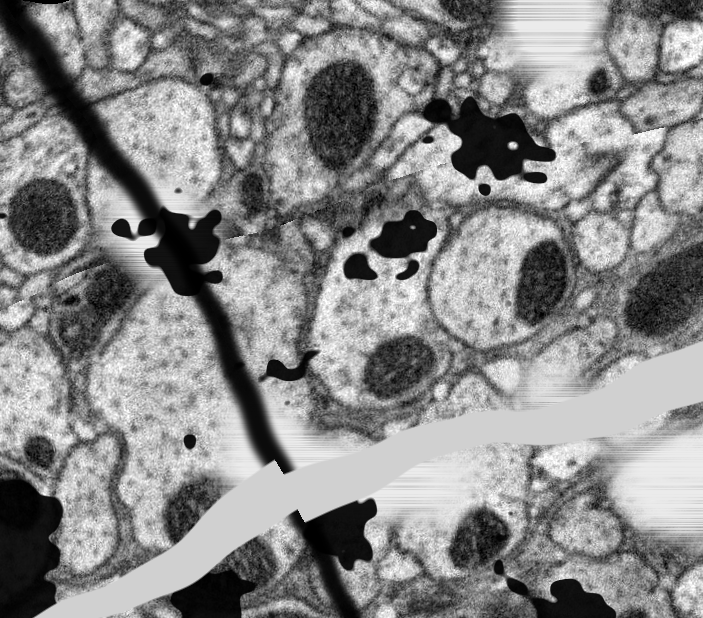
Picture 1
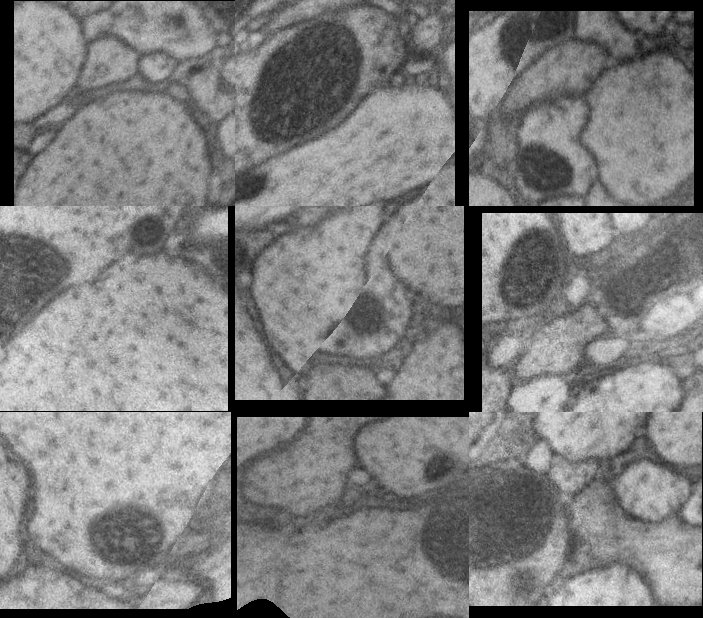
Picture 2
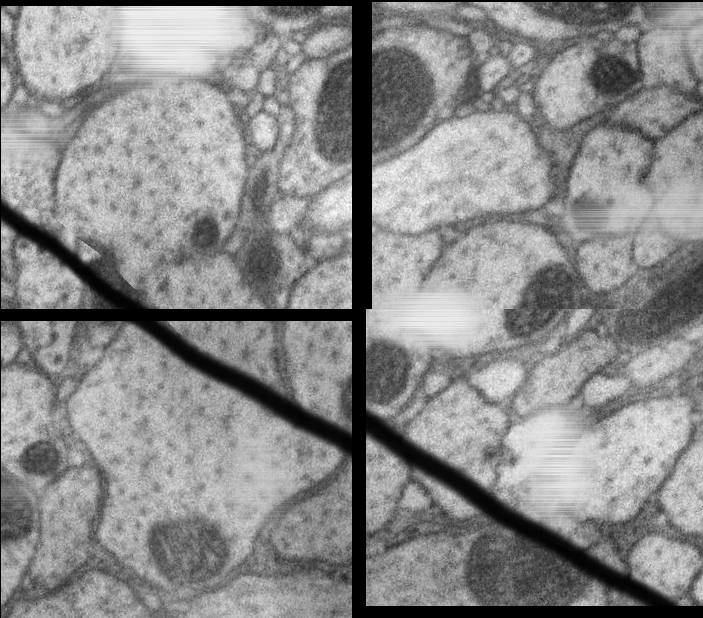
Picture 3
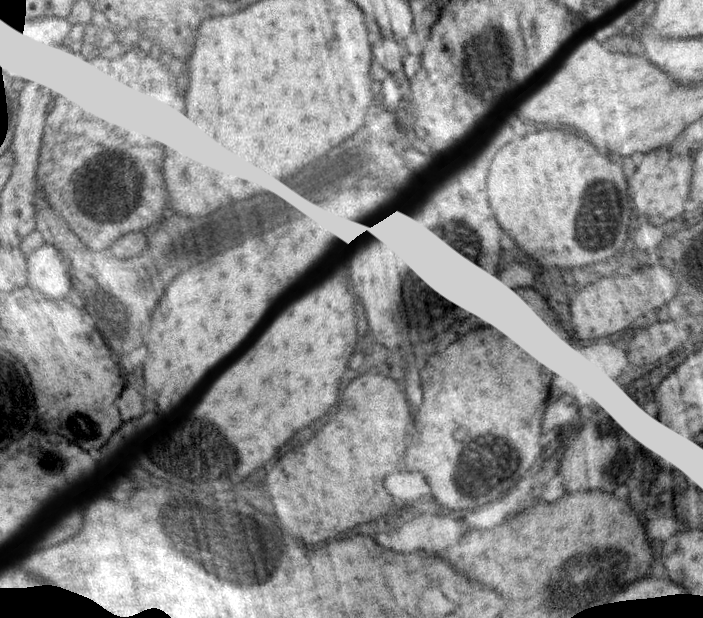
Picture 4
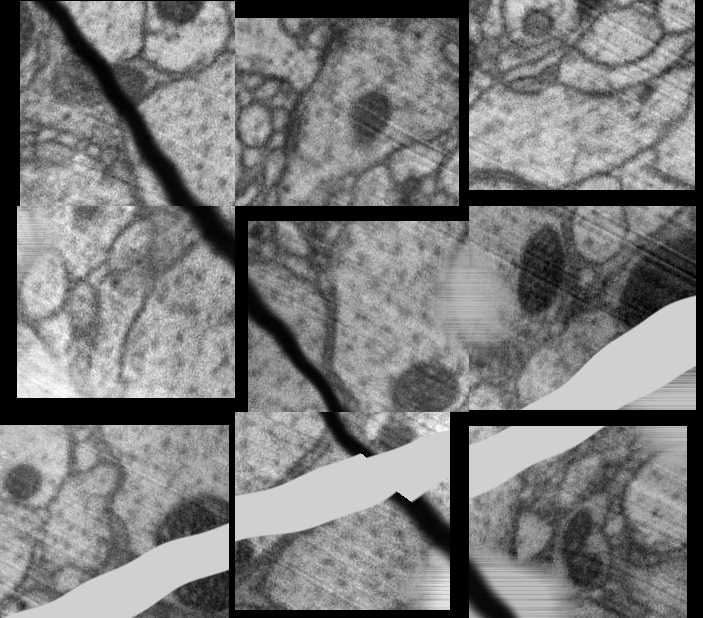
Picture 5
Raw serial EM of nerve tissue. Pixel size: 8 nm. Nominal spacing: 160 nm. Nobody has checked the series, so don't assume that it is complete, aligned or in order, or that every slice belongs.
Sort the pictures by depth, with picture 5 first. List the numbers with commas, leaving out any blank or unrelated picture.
5, 4, 1, 3, 2

